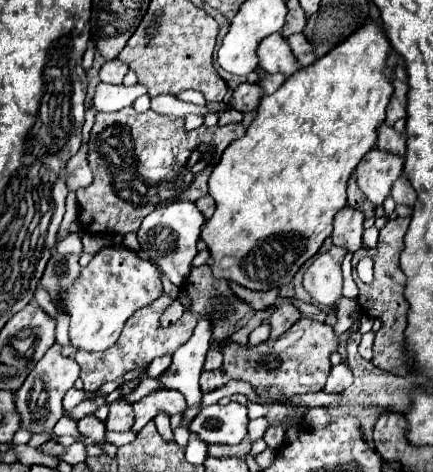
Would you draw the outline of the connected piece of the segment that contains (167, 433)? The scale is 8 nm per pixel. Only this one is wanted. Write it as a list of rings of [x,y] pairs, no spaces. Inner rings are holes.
[[[160,411],[160,413],[154,417],[154,423],[156,423],[158,431],[162,431],[162,437],[166,437],[166,441],[174,440],[173,432],[170,431],[170,417],[168,417],[168,413]]]

